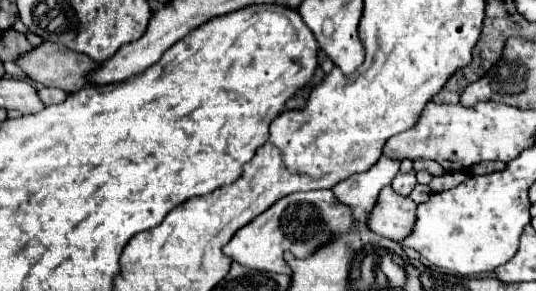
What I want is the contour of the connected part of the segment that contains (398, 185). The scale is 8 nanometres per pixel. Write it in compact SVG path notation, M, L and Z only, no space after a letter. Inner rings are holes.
M407 172L407 174L397 174L397 178L393 180L393 190L401 196L409 196L409 192L415 188L417 180L415 180L415 172Z

